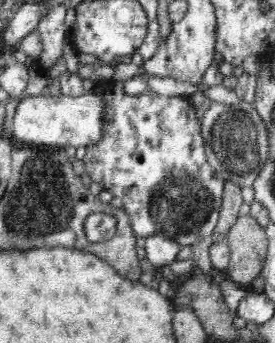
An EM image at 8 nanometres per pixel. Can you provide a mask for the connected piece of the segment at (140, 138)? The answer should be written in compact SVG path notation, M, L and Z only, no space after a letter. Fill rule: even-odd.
M112 79L93 89L110 98L114 104L103 139L87 147L83 159L85 171L92 182L99 183L114 197L122 199L121 208L128 216L136 239L160 236L172 240L176 245L188 245L191 248L192 245L208 242L220 219L226 176L210 145L204 143L197 117L187 108L184 98L179 96L159 96L149 88L142 97L126 97L122 91L122 82L120 79Z

